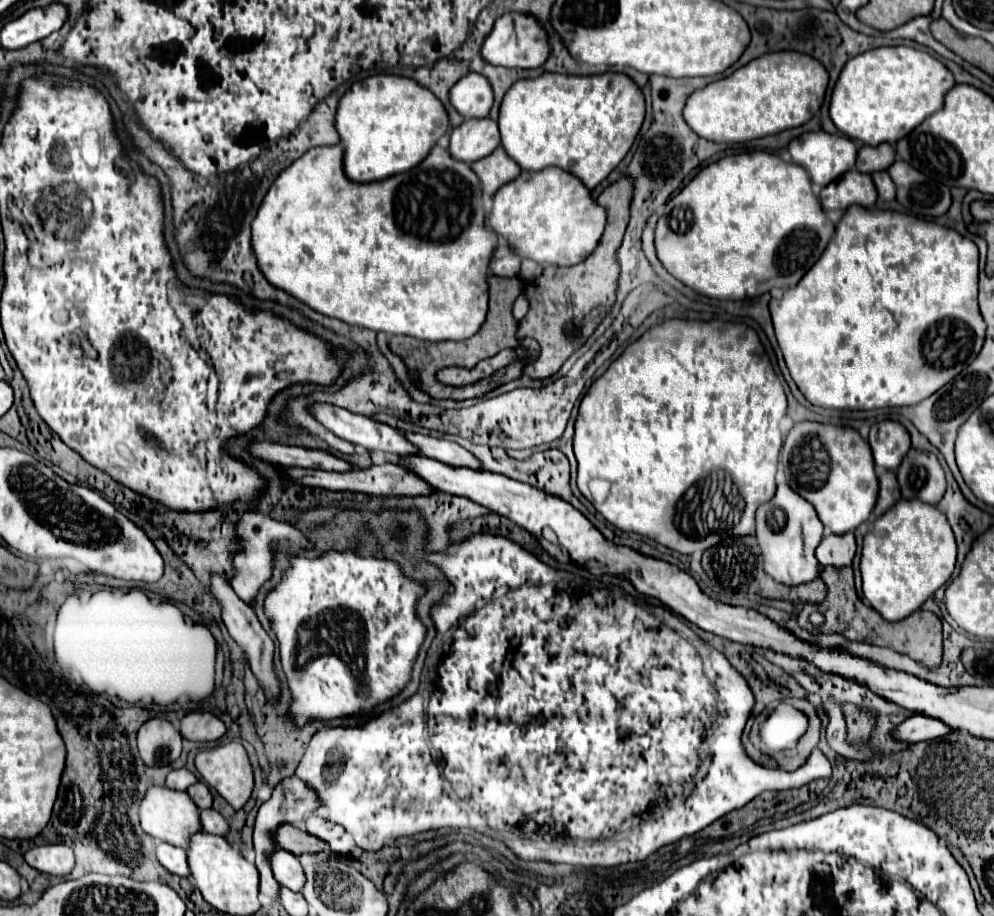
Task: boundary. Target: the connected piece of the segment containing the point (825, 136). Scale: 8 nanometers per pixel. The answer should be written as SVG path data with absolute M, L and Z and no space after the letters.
M824 130L798 136L788 150L792 160L804 166L818 186L840 178L844 172L852 170L856 162L856 144L850 138L834 136Z

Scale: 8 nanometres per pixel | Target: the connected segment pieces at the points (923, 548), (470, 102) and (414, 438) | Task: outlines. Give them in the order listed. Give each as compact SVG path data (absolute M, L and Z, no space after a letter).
M900 500L898 506L882 514L882 518L874 518L872 530L864 536L864 548L860 560L864 598L888 622L902 620L910 612L916 612L926 598L930 598L942 584L946 584L946 580L954 572L954 566L956 566L956 540L946 514L926 502Z
M466 74L450 90L450 102L466 118L484 118L492 108L494 92L482 74Z
M406 434L406 438L410 442L414 442L414 446L420 448L420 452L426 458L432 460L440 460L448 466L462 466L462 468L472 468L472 470L482 470L478 458L474 454L470 454L468 450L464 450L460 444L444 440L444 438L432 438L432 436L424 436L424 434Z

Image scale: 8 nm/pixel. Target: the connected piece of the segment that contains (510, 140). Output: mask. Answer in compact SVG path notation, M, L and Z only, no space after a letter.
M544 72L538 78L518 80L504 96L500 106L500 134L502 146L508 156L514 158L522 170L542 170L546 166L558 166L578 176L590 190L598 186L628 154L634 138L638 136L646 114L646 102L636 82L622 72L604 72L594 76L554 74Z

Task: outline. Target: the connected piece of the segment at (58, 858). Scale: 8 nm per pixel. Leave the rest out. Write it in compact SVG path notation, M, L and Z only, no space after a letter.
M46 844L36 846L24 854L26 862L36 868L38 872L52 874L52 876L70 876L76 860L74 852L66 844Z

